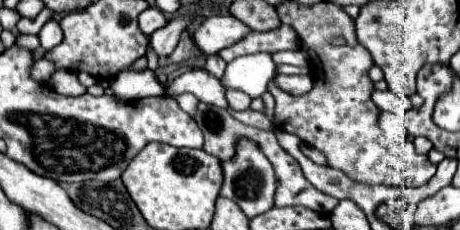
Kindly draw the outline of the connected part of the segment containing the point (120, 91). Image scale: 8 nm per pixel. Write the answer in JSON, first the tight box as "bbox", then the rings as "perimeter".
{"bbox":[110,69,164,101],"perimeter":[[[150,69],[120,71],[114,79],[110,79],[110,89],[120,99],[126,99],[126,101],[134,101],[134,99],[146,97],[146,95],[162,95],[164,93],[164,87],[158,83],[154,73],[150,73]]]}

